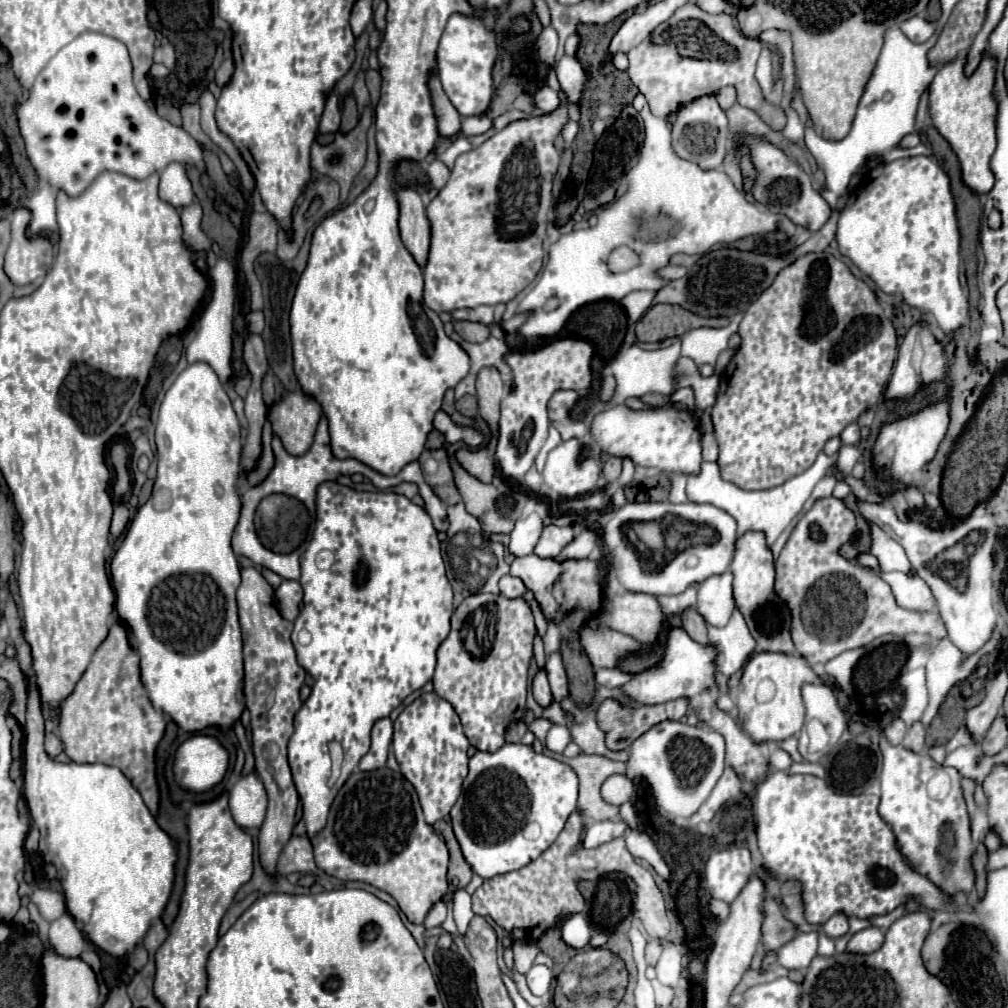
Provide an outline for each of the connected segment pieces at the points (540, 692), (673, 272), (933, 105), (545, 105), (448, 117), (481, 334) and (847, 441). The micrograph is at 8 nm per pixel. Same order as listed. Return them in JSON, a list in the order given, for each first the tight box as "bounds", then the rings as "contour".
[{"bounds":[533,671,553,707],"contour":[[[537,671],[533,679],[533,697],[541,707],[549,707],[553,703],[553,695],[551,695],[551,687],[549,687],[545,671]]]},{"bounds":[657,265,687,281],"contour":[[[667,265],[667,267],[657,269],[657,275],[659,275],[663,281],[671,281],[671,279],[683,277],[685,273],[687,273],[687,269],[685,269],[685,267],[679,267],[679,265]]]},{"bounds":[929,53,997,193],"contour":[[[989,53],[981,57],[975,73],[965,73],[967,57],[949,61],[939,67],[935,79],[931,81],[929,93],[929,113],[933,125],[939,133],[951,143],[957,153],[963,169],[963,181],[975,193],[987,193],[993,187],[995,175],[991,171],[991,157],[997,145],[997,99],[995,99],[995,75],[997,75],[997,59]]]},{"bounds":[533,85,559,113],"contour":[[[547,85],[539,87],[535,93],[533,93],[533,99],[535,99],[535,105],[543,111],[543,113],[549,113],[553,111],[557,105],[559,105],[559,97],[553,89],[549,89]]]},{"bounds":[429,77,461,137],"contour":[[[439,77],[429,79],[429,89],[433,93],[433,105],[435,105],[437,117],[439,117],[439,133],[449,137],[461,129],[461,115],[457,113],[457,109],[453,107],[453,103],[445,95],[445,91],[437,79]]]},{"bounds":[453,321,489,343],"contour":[[[453,321],[455,331],[471,343],[483,343],[489,337],[489,327],[481,325],[481,323],[473,323],[473,321]]]},{"bounds":[841,423,859,445],"contour":[[[851,423],[849,427],[845,427],[845,431],[841,433],[841,441],[843,445],[855,445],[859,441],[859,425],[857,423]]]}]

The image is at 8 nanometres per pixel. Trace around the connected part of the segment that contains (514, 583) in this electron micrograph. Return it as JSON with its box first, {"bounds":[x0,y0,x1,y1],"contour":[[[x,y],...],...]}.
{"bounds":[499,575,525,599],"contour":[[[505,575],[501,577],[499,581],[499,589],[501,589],[501,595],[513,599],[513,597],[521,597],[525,593],[525,585],[519,577],[513,577],[513,575]]]}

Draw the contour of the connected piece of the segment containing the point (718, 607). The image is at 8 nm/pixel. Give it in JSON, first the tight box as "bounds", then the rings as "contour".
{"bounds":[697,571,735,627],"contour":[[[725,571],[723,575],[709,577],[697,585],[697,611],[703,615],[707,625],[725,627],[729,623],[729,617],[735,609],[731,581],[731,571]]]}

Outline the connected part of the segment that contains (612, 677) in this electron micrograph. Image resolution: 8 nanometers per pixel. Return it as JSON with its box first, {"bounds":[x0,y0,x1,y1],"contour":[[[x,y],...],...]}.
{"bounds":[595,669,633,687],"contour":[[[599,669],[599,671],[595,673],[595,679],[599,681],[599,685],[605,685],[605,687],[617,687],[617,685],[629,683],[629,681],[633,679],[633,675],[621,671],[621,669]]]}

